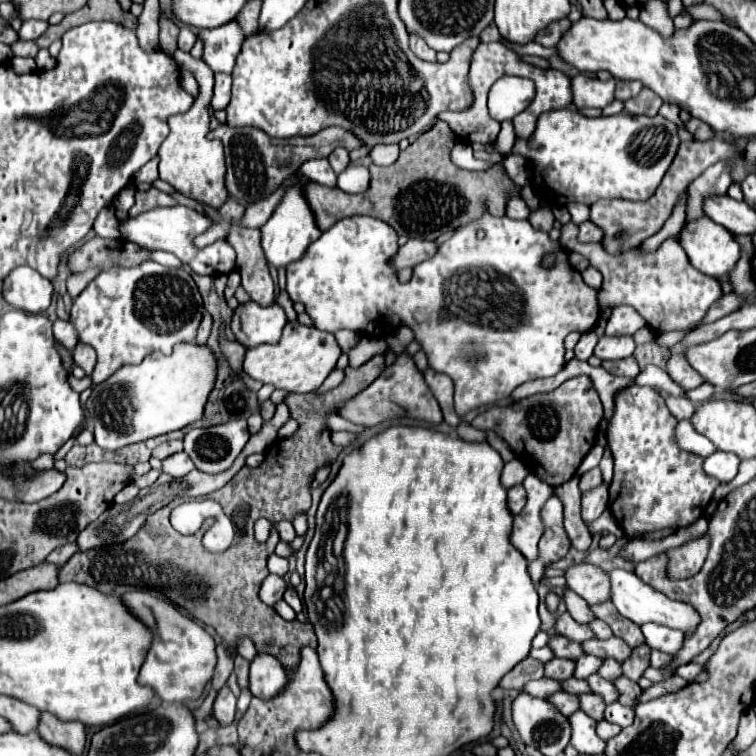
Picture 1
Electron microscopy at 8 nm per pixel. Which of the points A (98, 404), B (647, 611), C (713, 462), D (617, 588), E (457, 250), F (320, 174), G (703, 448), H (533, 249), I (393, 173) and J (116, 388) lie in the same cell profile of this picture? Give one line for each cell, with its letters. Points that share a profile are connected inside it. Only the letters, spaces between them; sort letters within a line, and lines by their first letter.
A J
B D
C
E H
F
G
I

